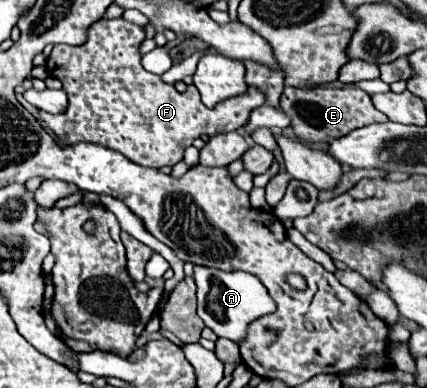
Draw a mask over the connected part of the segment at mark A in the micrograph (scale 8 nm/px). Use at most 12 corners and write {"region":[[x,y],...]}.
{"region":[[194,266],[198,316],[240,344],[276,310],[246,272]]}

